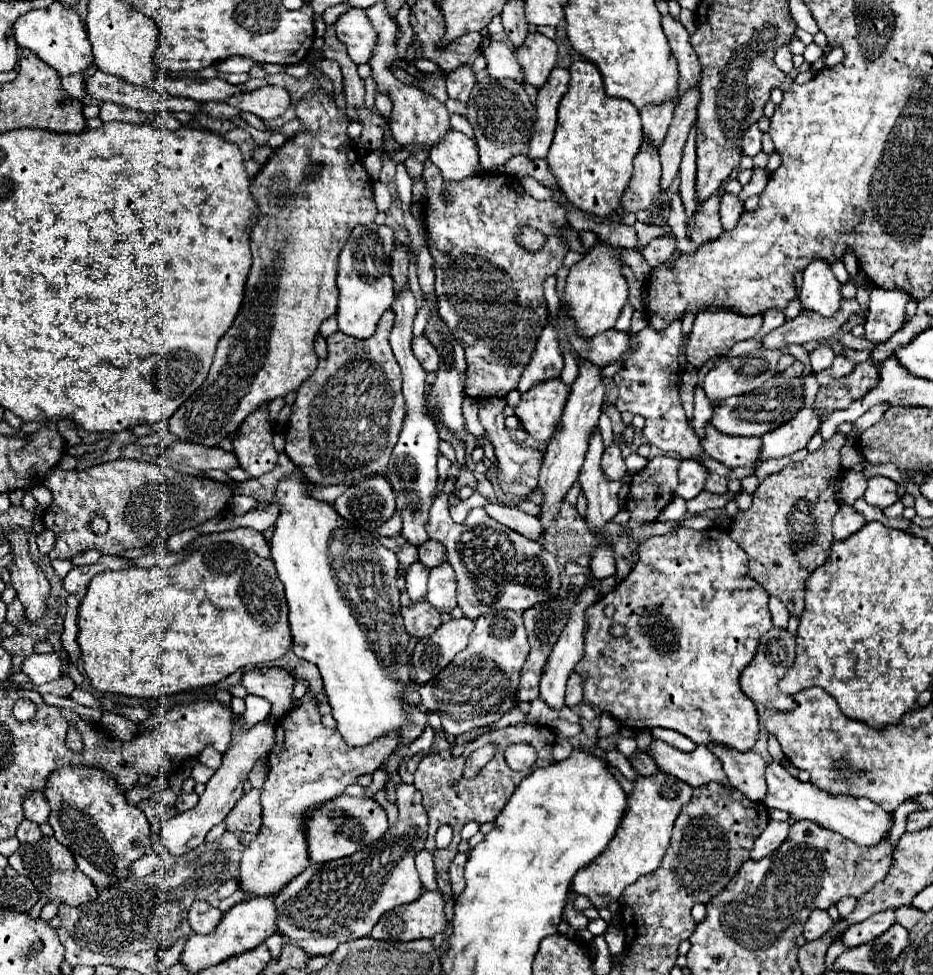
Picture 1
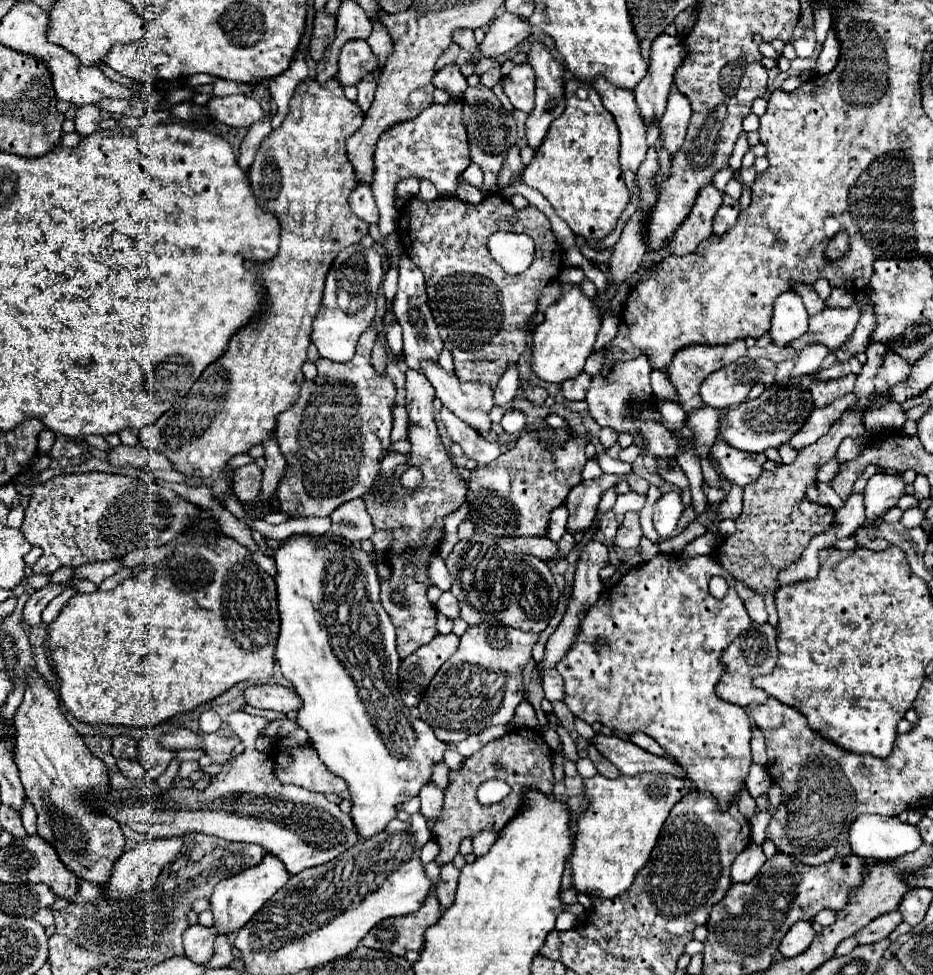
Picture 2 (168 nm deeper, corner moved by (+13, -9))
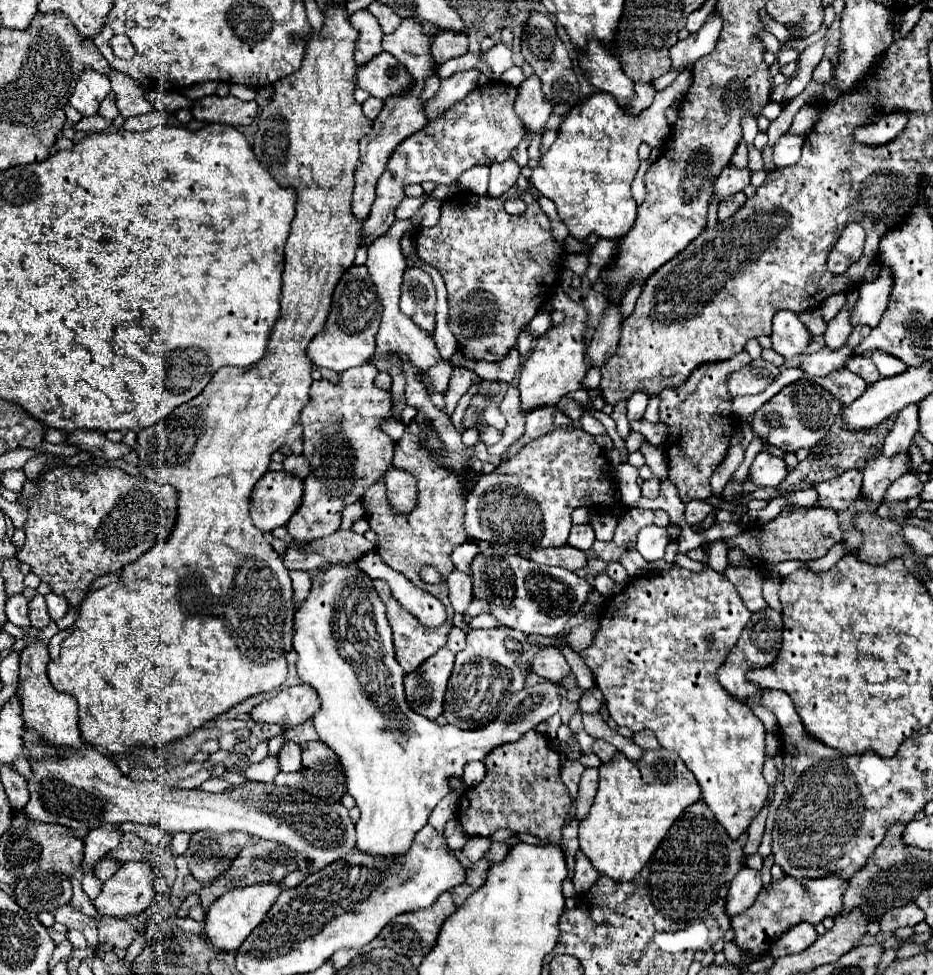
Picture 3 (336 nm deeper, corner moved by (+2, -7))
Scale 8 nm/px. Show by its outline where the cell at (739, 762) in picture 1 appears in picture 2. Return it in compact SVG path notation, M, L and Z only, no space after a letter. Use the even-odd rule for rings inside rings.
M741 787L741 791L737 793L737 807L739 811L749 819L753 815L753 809L755 809L755 799L751 797L751 793L747 791L747 787Z

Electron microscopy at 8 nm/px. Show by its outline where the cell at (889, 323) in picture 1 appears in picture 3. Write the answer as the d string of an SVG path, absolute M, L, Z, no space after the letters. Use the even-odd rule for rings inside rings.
M858 325L858 327L854 327L852 335L848 337L848 341L846 341L840 349L834 349L834 351L830 351L830 349L820 349L820 351L816 351L816 353L812 353L812 355L806 355L804 361L802 361L798 367L800 367L800 369L804 371L804 375L808 375L808 377L828 375L828 373L832 373L832 371L836 371L836 369L842 369L844 363L846 363L846 359L852 355L854 347L856 347L864 337L868 337L870 331L872 331L872 329L870 329L868 325Z

